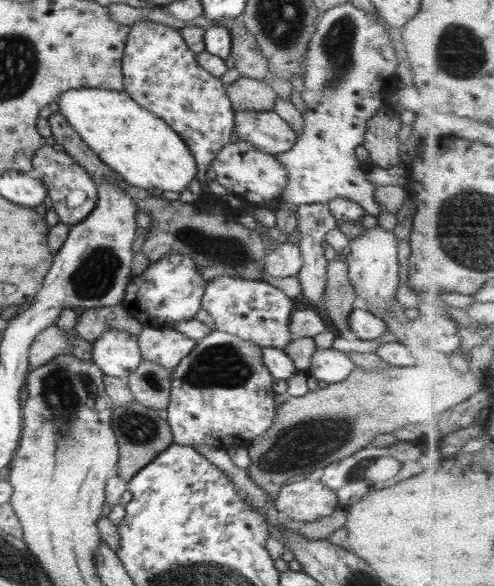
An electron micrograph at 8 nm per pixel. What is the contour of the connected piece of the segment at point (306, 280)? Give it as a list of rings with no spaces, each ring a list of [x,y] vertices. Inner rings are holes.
[[[305,204],[295,208],[296,231],[299,232],[299,242],[295,245],[301,257],[302,267],[297,273],[299,286],[301,286],[301,295],[309,305],[321,309],[322,296],[326,285],[326,264],[324,259],[323,243],[327,231],[335,229],[337,222],[331,215],[326,204]]]

